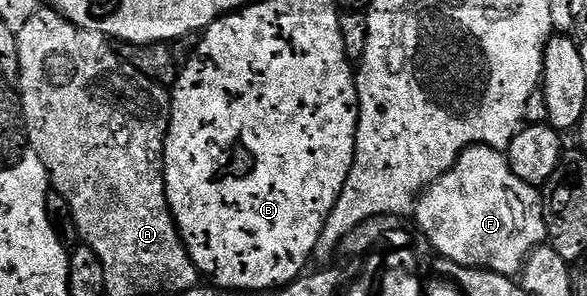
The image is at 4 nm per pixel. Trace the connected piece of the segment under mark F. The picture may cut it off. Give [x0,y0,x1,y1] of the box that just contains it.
[412,144,546,277]

